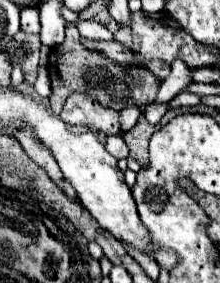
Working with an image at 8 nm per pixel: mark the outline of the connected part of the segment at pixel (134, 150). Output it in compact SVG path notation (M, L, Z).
M139 117L137 125L129 131L123 133L123 139L129 147L129 155L141 165L145 167L149 163L149 155L147 155L147 145L149 145L149 139L151 135L159 129L159 125L149 125L145 117Z

